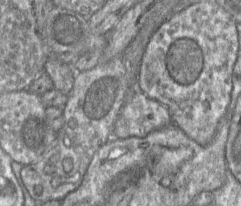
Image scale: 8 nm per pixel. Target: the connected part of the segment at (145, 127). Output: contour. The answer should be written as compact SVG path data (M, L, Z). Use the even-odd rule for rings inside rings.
M140 90L130 93L114 123L113 137L145 137L172 123L166 106Z

